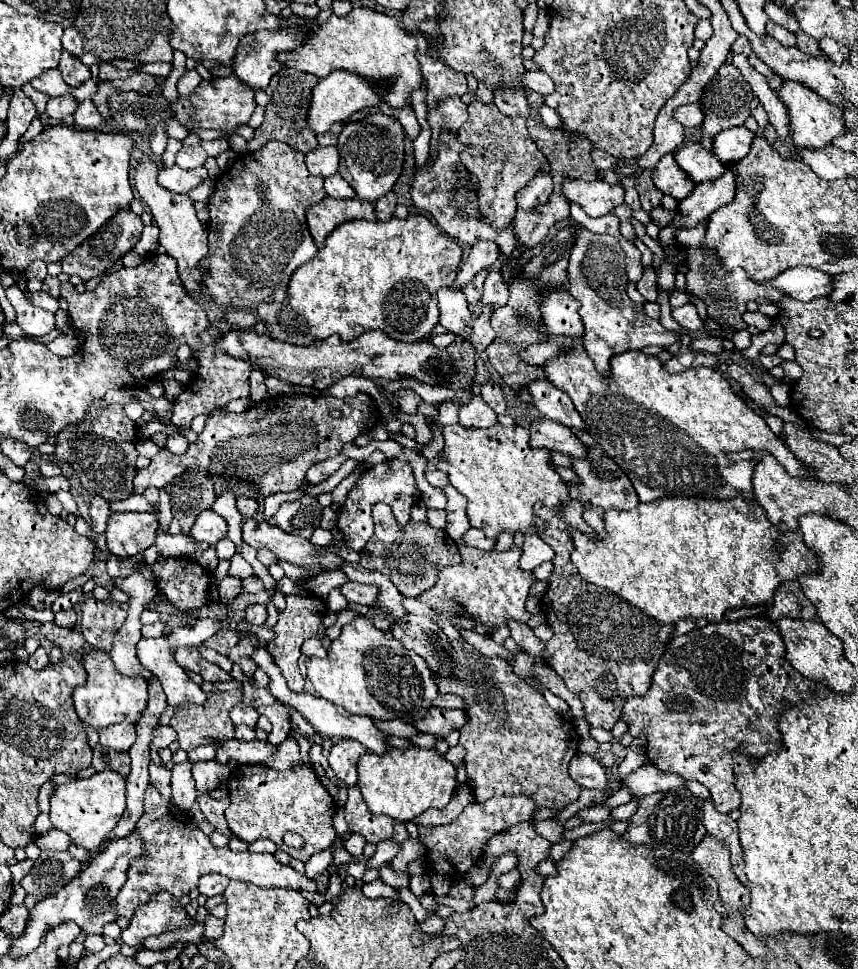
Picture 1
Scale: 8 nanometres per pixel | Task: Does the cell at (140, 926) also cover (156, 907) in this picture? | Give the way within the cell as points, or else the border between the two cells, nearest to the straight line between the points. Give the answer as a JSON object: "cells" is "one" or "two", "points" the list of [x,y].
{"cells":"one","points":[[147,920]]}

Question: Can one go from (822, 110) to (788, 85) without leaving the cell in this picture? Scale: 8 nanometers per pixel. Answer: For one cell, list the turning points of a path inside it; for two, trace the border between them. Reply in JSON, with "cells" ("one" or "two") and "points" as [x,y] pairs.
{"cells":"one","points":[[812,105],[798,92]]}

